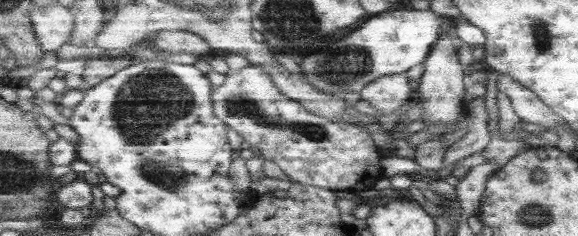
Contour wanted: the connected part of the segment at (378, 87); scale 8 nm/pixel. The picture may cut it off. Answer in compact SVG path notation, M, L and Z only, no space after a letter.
M406 74L381 76L367 84L361 92L361 99L386 116L405 110L405 103L414 101L415 87L407 83Z

